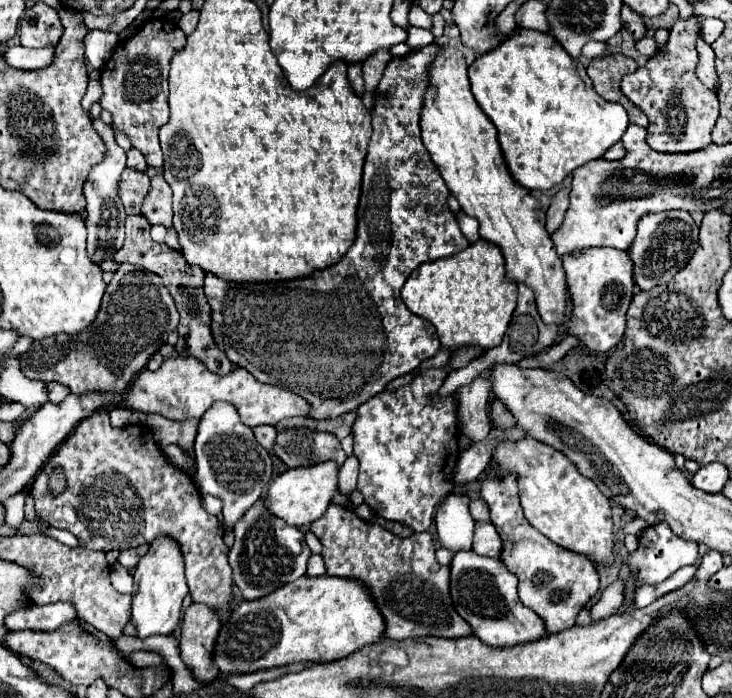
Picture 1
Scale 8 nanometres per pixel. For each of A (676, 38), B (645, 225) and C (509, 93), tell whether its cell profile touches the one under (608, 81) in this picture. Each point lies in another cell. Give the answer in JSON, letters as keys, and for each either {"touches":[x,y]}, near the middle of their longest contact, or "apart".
{"A":{"touches":[632,101]},"B":"apart","C":{"touches":[605,99]}}

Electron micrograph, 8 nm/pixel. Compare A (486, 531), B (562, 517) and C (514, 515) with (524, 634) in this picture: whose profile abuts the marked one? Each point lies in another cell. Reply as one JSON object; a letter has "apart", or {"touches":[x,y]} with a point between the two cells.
{"A":{"touches":[483,555]},"B":"apart","C":{"touches":[519,598]}}

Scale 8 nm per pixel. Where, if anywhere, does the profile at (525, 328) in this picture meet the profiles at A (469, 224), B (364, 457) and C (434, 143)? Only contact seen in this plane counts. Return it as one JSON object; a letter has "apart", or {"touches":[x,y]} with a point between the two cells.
{"A":"apart","B":{"touches":[471,361]},"C":{"touches":[536,304]}}

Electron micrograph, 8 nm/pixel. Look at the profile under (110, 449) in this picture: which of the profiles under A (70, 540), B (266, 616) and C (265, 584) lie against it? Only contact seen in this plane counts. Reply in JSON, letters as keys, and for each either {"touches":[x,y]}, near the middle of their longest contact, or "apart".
{"A":{"touches":[68,531]},"B":{"touches":[227,616]},"C":{"touches":[229,565]}}

